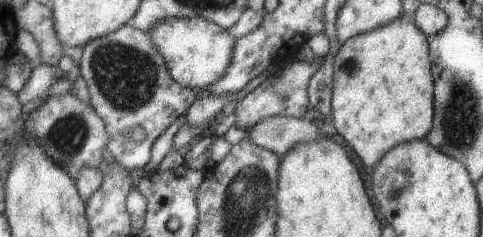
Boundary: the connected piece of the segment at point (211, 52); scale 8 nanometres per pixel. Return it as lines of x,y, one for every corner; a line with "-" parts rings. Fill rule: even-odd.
203,17
168,18
149,30
153,46
161,54
171,78
183,88
200,90
220,79
227,70
236,38
224,28

